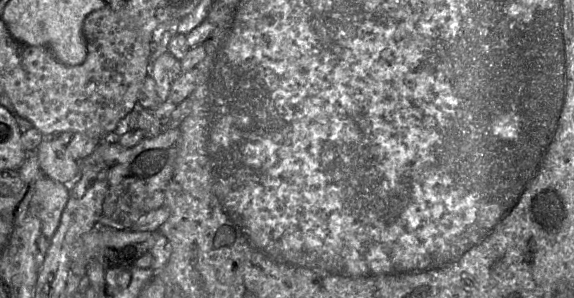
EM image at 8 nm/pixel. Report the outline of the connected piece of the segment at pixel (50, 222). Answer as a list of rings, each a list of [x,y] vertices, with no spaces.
[[[43,173],[34,183],[34,195],[30,202],[36,205],[36,212],[41,221],[41,233],[38,238],[38,249],[41,253],[46,254],[49,248],[68,197],[69,188],[65,183],[54,181]]]

